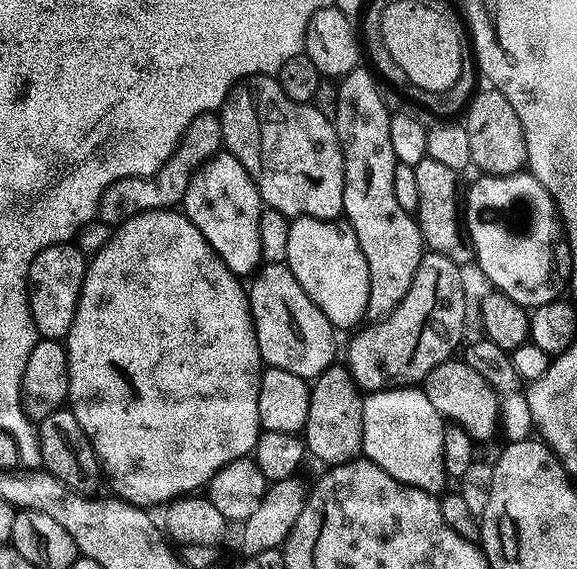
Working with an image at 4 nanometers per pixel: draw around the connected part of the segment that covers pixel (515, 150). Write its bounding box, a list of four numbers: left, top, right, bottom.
[462,89,528,175]

